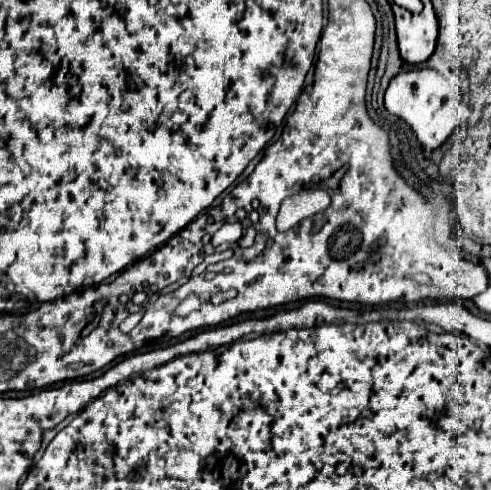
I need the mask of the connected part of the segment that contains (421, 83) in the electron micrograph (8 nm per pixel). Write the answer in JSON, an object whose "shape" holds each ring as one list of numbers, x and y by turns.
{"shape":[[411,70,395,76,385,92,385,108,391,114,397,114,409,124,417,142,425,152,439,148,451,132,459,126,461,118,461,92,453,90,449,82,435,70]]}

